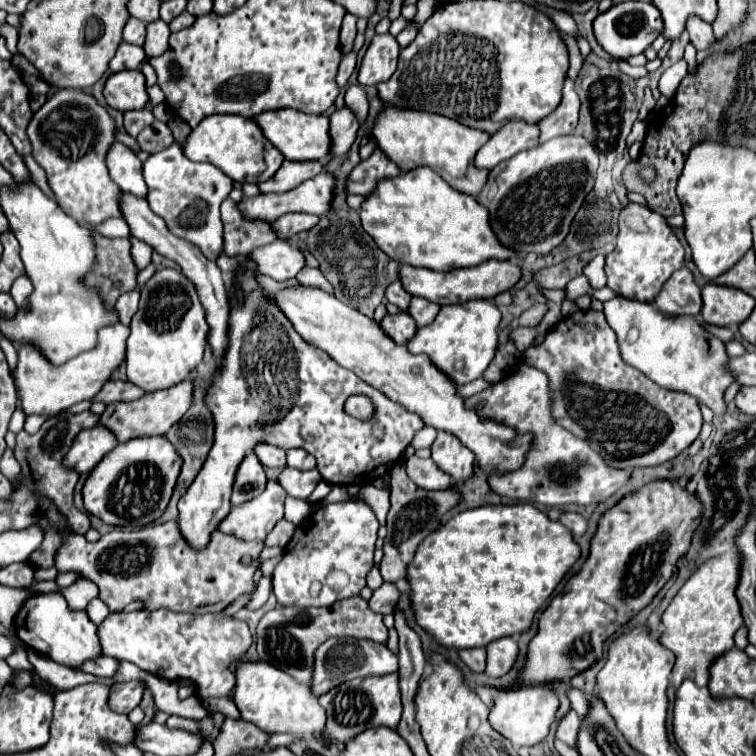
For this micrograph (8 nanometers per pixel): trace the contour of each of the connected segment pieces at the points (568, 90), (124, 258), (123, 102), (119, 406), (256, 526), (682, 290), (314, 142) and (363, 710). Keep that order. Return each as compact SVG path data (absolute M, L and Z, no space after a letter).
M566 78L564 90L562 90L562 102L550 116L538 122L540 144L558 136L572 134L578 122L578 110L580 110L580 100L578 100L578 94L574 92L574 80Z
M98 232L92 234L96 244L96 268L88 272L88 284L100 288L104 304L114 308L120 294L136 288L136 266L130 256L128 238L106 238Z
M132 70L132 72L110 74L104 84L104 98L110 108L116 108L120 112L146 108L148 94L142 72Z
M186 378L186 380L182 380L176 386L170 386L166 390L144 394L138 400L108 404L106 410L104 410L104 414L100 416L100 424L106 426L106 428L110 428L120 442L128 442L128 440L138 438L138 436L162 436L192 406L192 390L194 390L194 384L192 384L190 378Z
M276 480L268 482L258 498L230 510L220 522L220 532L240 540L264 540L276 522L284 518L284 498L284 488Z
M688 268L674 272L664 284L662 292L656 296L654 304L668 314L698 316L702 308L702 298L692 272Z
M288 108L288 110L264 112L264 114L256 116L254 120L262 128L264 136L284 154L286 160L306 162L306 160L320 160L330 154L332 138L328 134L328 116L324 116L324 114L314 116L314 114L304 114L304 112Z
M394 672L388 676L366 676L366 678L354 678L350 682L344 682L338 688L320 696L320 706L326 710L324 734L338 742L348 742L350 738L358 736L366 728L374 728L374 726L396 728L402 716L398 674Z

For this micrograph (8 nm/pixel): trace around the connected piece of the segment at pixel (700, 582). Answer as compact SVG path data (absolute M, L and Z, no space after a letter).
M730 550L722 556L714 556L696 568L696 572L678 590L662 622L666 626L660 642L674 652L676 664L672 670L672 682L678 688L682 680L690 678L698 686L708 684L708 666L714 656L734 648L734 632L744 624L740 616L740 604L736 600L736 580L740 578L740 552Z

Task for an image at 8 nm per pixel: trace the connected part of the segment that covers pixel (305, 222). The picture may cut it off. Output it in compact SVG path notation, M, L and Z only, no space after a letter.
M284 214L280 216L280 220L272 222L272 228L276 228L276 234L280 236L280 240L288 242L292 240L292 236L300 234L302 230L316 226L316 222L318 222L318 216L312 216L312 214Z

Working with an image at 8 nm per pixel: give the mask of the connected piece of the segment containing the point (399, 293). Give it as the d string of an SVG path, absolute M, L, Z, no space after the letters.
M394 280L394 282L386 288L386 300L392 302L392 304L396 304L396 306L402 308L402 310L408 310L410 298L412 298L412 296L402 288L400 280Z

